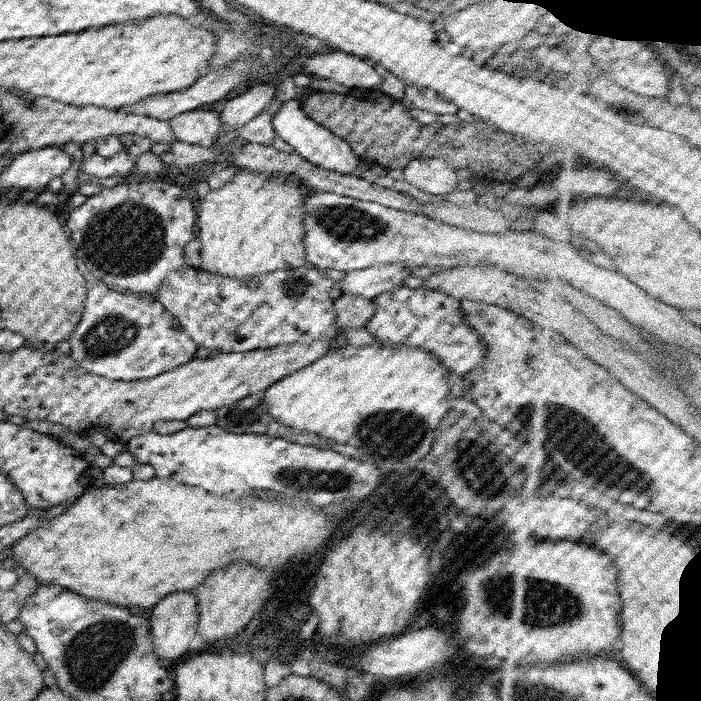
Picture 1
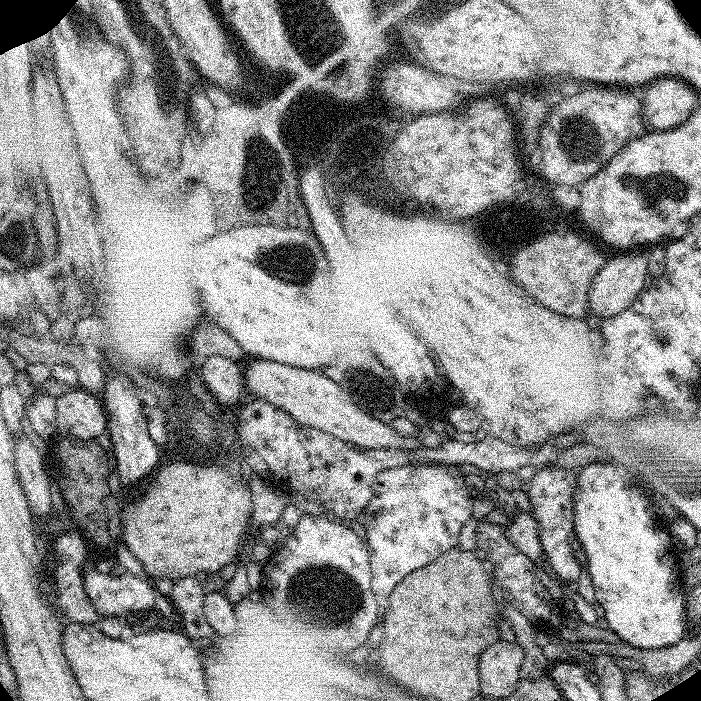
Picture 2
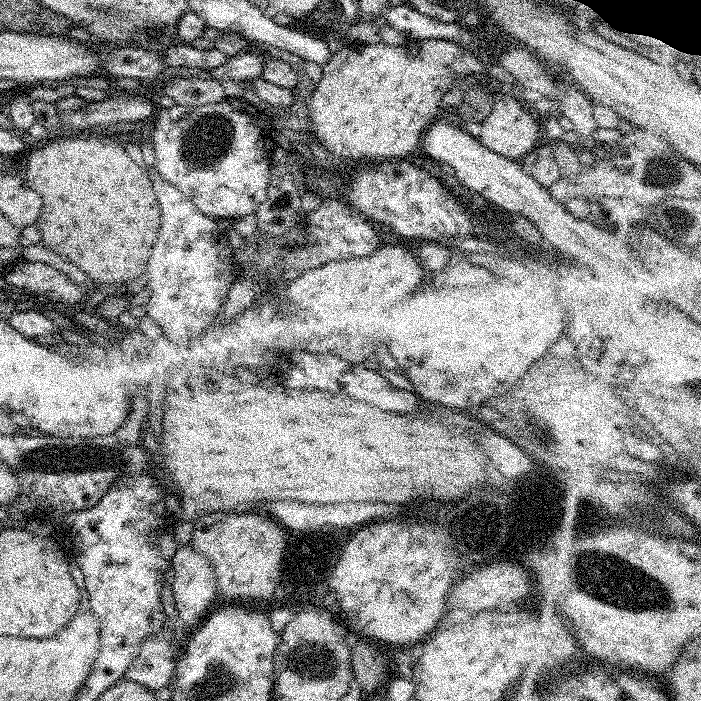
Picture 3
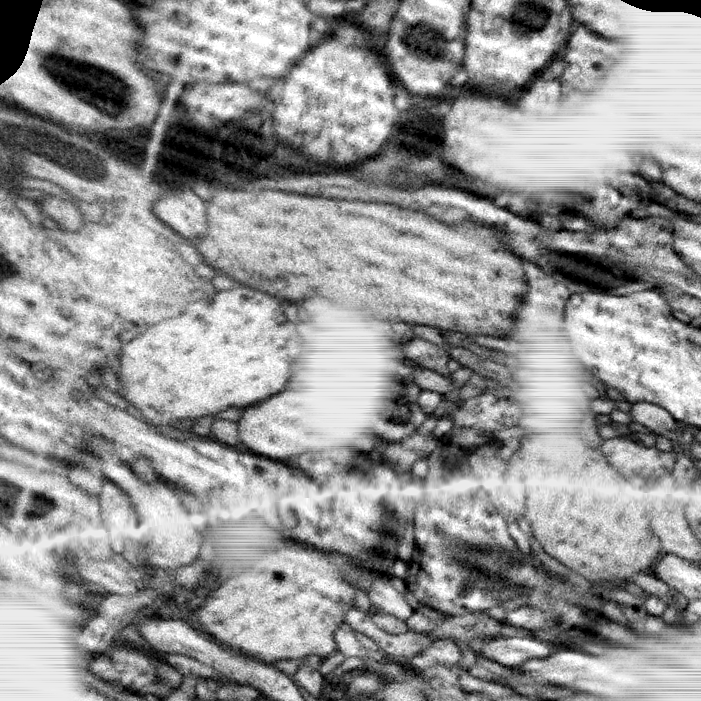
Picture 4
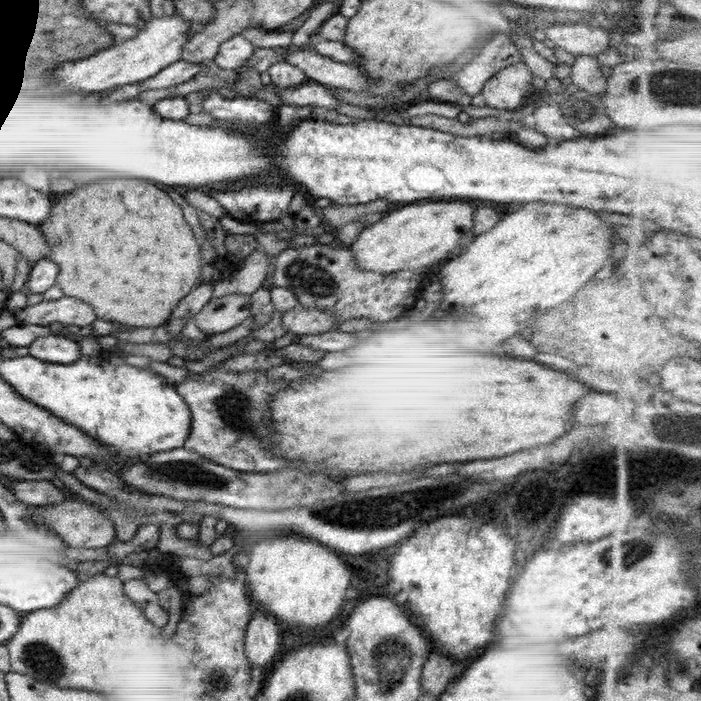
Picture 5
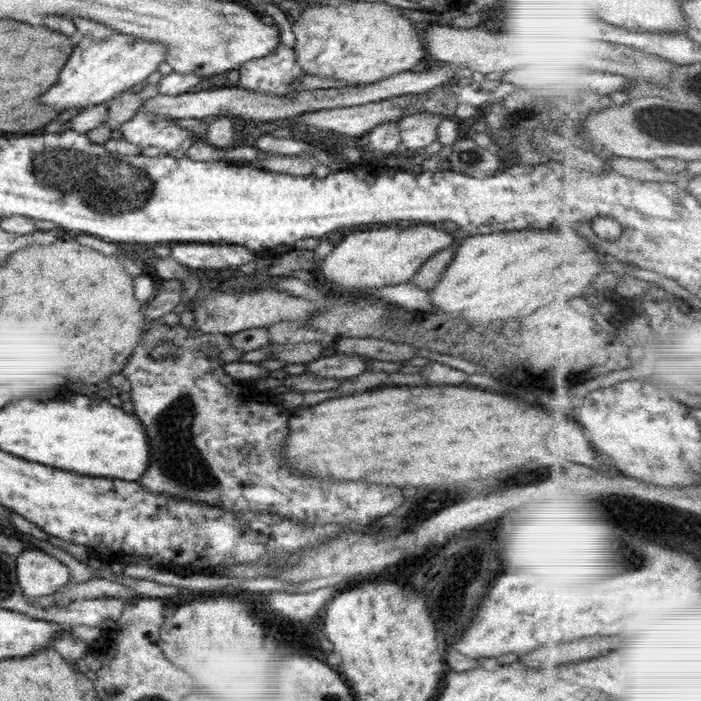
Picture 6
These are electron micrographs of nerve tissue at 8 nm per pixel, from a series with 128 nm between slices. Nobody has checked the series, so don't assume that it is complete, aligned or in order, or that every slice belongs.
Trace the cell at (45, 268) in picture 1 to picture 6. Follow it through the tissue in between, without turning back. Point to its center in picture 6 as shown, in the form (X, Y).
(62, 309)

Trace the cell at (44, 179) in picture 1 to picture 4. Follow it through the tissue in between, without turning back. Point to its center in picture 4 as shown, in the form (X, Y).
(442, 652)

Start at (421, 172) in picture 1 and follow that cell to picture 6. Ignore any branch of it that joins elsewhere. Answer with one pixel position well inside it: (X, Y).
(418, 130)

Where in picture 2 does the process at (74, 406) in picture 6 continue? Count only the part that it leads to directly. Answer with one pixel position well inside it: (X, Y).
(637, 571)

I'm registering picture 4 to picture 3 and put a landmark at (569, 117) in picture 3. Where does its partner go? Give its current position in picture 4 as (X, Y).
(110, 559)

